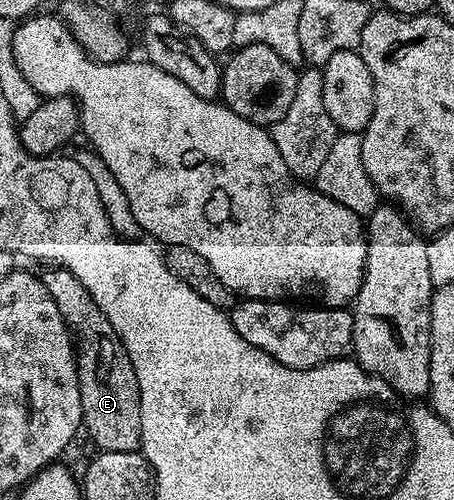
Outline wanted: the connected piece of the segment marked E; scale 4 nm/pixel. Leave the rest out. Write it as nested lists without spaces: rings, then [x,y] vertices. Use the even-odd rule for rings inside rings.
[[[54,266],[42,273],[43,285],[49,290],[57,310],[67,319],[77,345],[77,374],[81,386],[83,428],[91,435],[99,452],[137,452],[141,448],[141,402],[133,362],[117,334],[113,322],[93,302],[89,290],[69,274]]]

